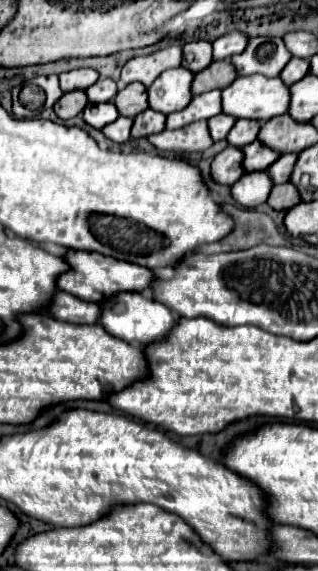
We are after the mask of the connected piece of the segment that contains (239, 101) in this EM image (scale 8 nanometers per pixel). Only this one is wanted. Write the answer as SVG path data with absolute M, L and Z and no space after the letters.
M237 77L229 87L223 89L223 113L237 119L267 121L287 111L289 87L279 77Z

